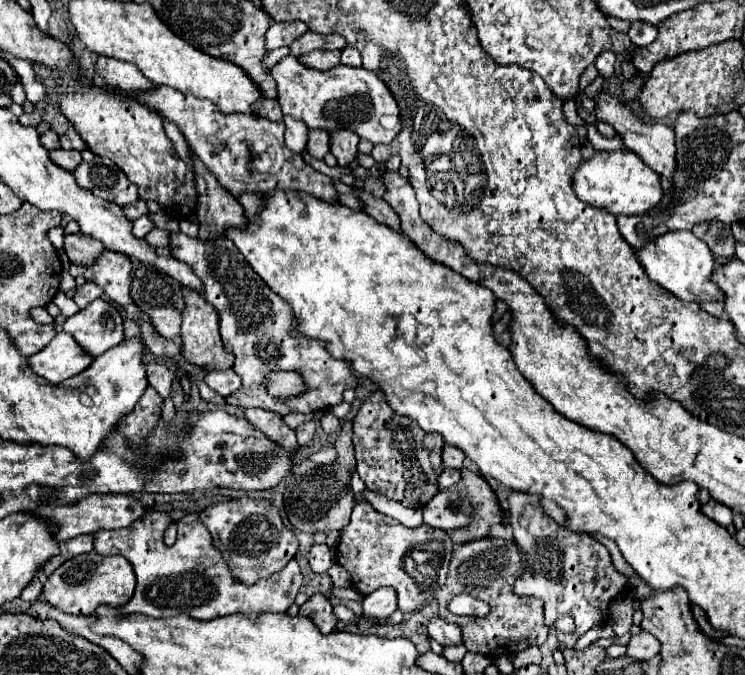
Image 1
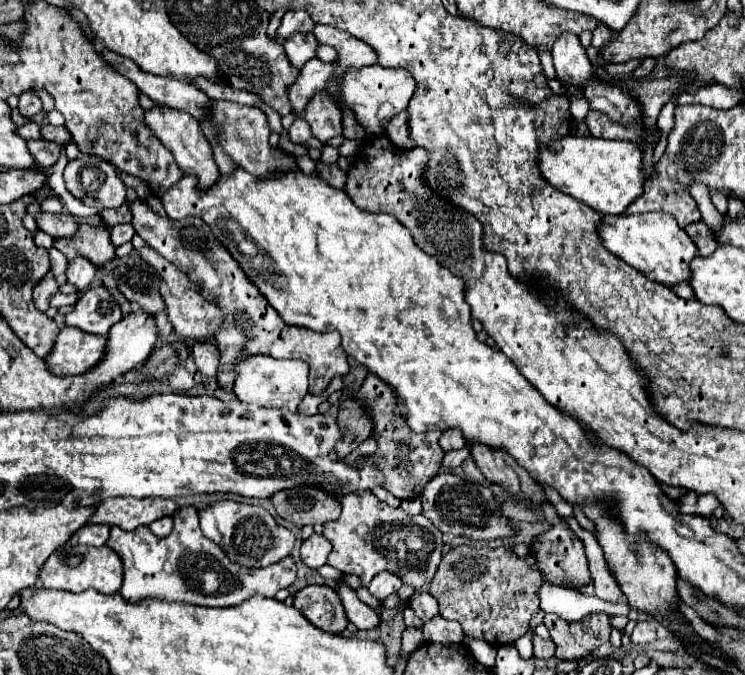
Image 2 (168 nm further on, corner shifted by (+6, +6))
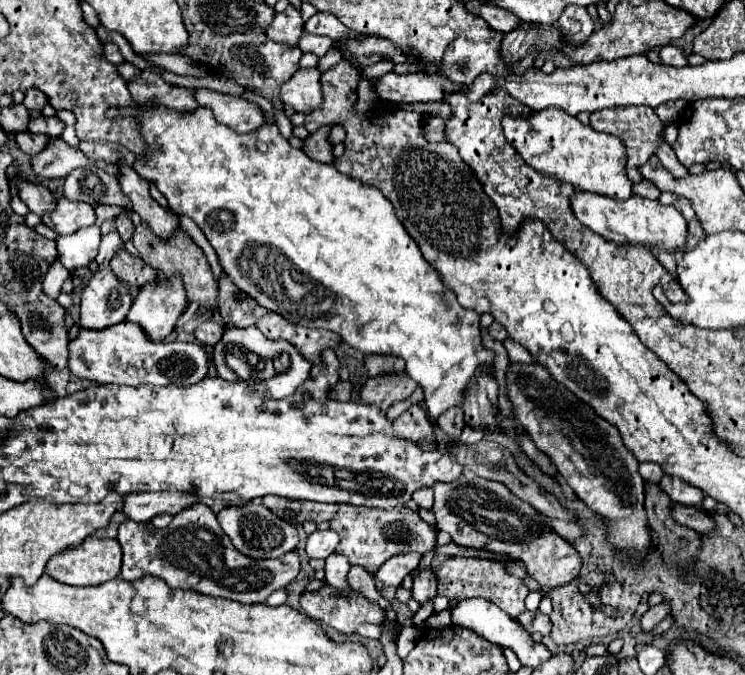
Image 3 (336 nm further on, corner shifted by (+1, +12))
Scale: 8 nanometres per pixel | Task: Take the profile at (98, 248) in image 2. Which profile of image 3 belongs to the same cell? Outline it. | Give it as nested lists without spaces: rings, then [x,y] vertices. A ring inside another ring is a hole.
[[[55,198],[55,208],[47,214],[47,220],[51,220],[51,226],[57,234],[73,232],[83,226],[95,224],[95,210],[89,204],[73,202],[63,198]]]

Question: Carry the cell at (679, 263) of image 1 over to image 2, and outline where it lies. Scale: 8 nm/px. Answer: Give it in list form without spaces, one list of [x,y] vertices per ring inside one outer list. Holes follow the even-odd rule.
[[[666,212],[604,216],[600,224],[600,238],[612,254],[634,266],[648,280],[660,282],[664,286],[690,282],[690,262],[698,256],[698,248],[686,230],[680,228],[678,222]]]

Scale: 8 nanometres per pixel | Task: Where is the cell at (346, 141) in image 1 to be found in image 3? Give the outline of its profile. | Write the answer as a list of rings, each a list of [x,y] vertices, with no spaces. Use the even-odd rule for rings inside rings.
[[[307,68],[299,70],[291,76],[289,82],[285,82],[279,90],[281,102],[293,106],[297,112],[311,112],[319,108],[321,104],[321,92],[319,92],[319,70]]]

